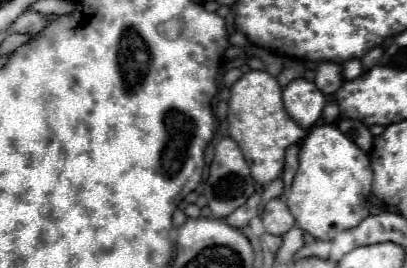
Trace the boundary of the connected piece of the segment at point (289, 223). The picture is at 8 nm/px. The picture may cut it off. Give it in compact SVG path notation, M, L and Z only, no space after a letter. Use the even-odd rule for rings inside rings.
M273 198L271 202L267 202L263 212L263 224L265 224L265 230L275 236L283 236L295 226L295 218L289 212L283 198Z

